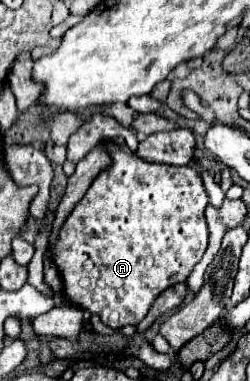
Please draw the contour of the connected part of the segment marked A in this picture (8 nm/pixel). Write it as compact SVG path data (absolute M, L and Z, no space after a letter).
M105 140L105 144L109 144L111 166L97 174L81 202L65 218L51 246L51 258L61 274L65 300L81 310L99 314L101 322L115 330L127 324L137 326L155 298L169 286L185 282L195 264L203 258L209 237L203 210L209 196L197 168L151 164L131 152L127 144L117 144L115 140Z

